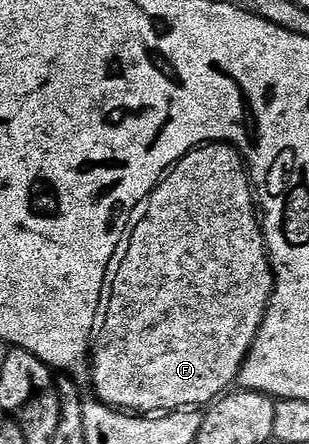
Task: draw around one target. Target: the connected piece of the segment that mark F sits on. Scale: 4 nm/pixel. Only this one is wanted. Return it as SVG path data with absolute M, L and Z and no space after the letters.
M209 142L195 146L158 181L141 212L139 220L138 217L131 219L116 246L116 254L112 254L112 262L108 262L100 306L94 310L94 334L90 345L92 363L88 373L89 379L94 379L93 395L108 407L131 414L169 414L179 410L198 410L213 404L235 387L238 371L250 353L266 308L270 305L270 296L274 292L274 269L270 267L266 235L262 232L256 193L250 182L250 173L246 171L246 161L231 144Z

